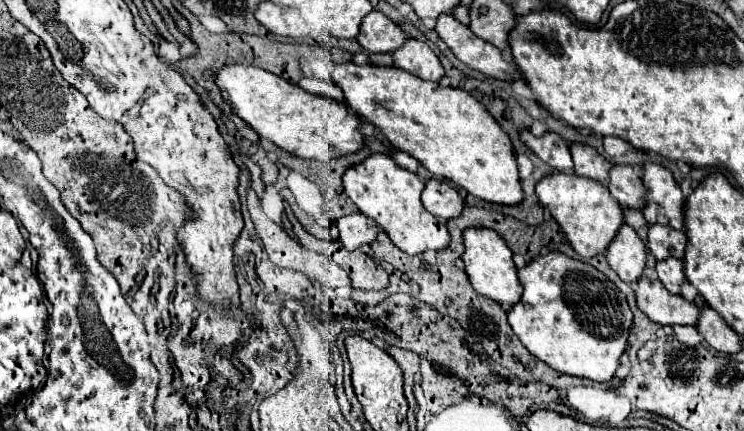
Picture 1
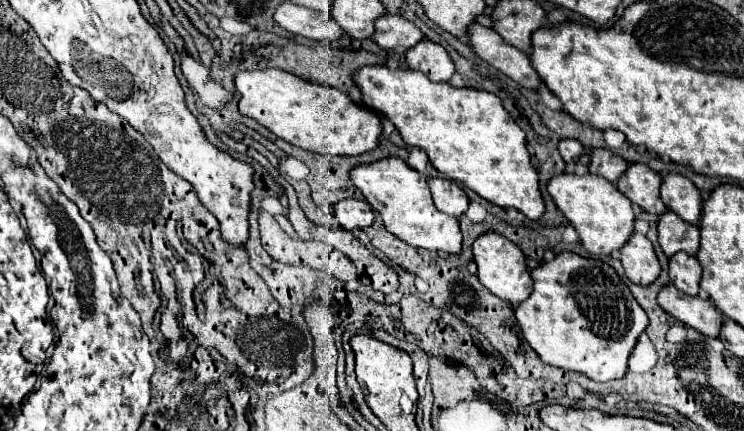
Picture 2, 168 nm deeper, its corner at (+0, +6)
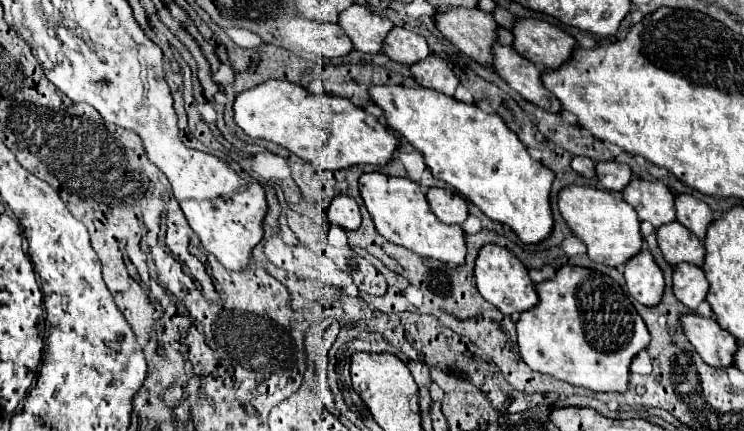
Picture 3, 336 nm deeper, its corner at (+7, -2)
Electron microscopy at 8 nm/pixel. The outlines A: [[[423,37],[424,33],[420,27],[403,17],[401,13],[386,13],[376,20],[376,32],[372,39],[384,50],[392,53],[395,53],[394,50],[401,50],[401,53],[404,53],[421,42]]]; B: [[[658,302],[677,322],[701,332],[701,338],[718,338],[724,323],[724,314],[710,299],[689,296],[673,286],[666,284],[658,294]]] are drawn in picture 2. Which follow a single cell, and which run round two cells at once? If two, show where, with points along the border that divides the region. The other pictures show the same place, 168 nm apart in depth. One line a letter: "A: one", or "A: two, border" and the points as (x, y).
A: one
B: one

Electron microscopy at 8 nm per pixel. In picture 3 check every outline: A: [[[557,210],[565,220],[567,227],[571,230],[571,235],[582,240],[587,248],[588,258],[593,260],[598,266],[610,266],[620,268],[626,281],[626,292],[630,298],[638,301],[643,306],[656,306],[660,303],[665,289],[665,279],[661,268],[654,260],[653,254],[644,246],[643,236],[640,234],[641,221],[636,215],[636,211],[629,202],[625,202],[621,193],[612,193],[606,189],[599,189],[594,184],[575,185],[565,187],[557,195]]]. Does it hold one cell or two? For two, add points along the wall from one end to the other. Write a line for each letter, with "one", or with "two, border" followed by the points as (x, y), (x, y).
A: two, border (644, 246), (636, 254), (632, 255), (621, 268)

